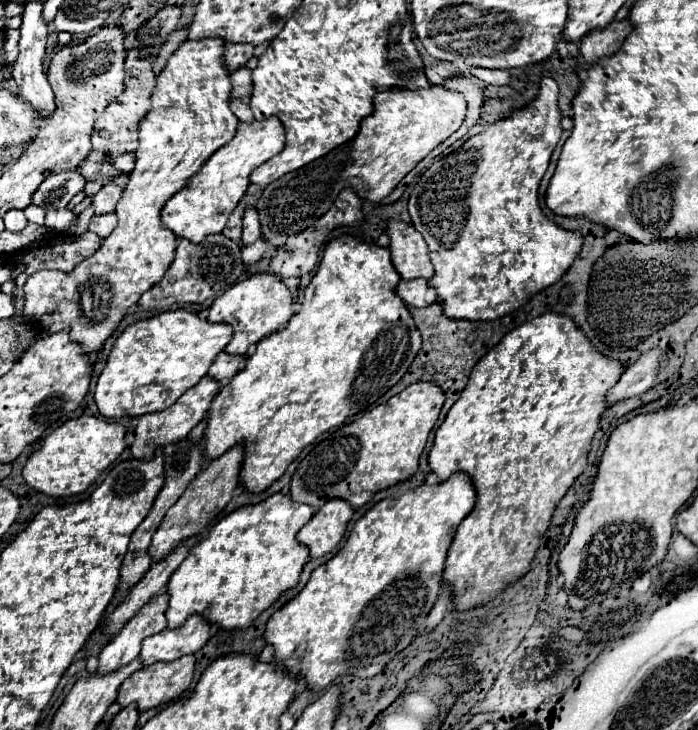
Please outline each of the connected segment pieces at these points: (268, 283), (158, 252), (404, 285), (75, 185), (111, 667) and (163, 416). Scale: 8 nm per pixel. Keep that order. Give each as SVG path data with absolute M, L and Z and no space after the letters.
M255 274L243 282L237 282L233 288L223 292L219 298L215 298L213 306L209 308L209 322L227 322L233 326L233 338L227 344L227 354L239 354L247 356L249 346L257 344L265 336L281 330L287 326L289 318L295 314L293 310L293 298L289 294L289 288L277 280L273 274Z
M201 40L201 42L183 42L175 54L169 58L165 70L157 76L157 86L151 96L151 112L147 120L139 126L139 152L135 170L129 174L129 184L117 204L117 228L103 240L101 248L75 266L73 272L63 274L55 270L41 270L29 276L25 284L25 312L23 320L37 320L41 328L49 334L69 328L71 340L81 344L81 352L91 354L101 350L105 340L117 330L127 310L137 304L143 292L147 292L153 284L157 284L167 268L173 262L177 238L173 232L167 232L161 224L161 208L169 198L181 192L187 182L199 174L201 166L207 158L221 146L233 140L237 132L237 116L229 108L231 100L231 80L227 70L223 68L223 40Z
M415 278L411 282L401 280L395 286L395 294L401 296L401 300L407 306L415 306L415 308L423 308L437 302L437 292L427 284L425 278Z
M61 172L61 174L51 174L35 192L33 204L47 208L47 210L59 210L69 204L69 200L85 188L85 178L77 172Z
M163 594L155 602L145 604L131 622L101 650L99 654L99 674L113 674L119 668L127 666L135 658L139 658L139 648L143 638L153 636L161 630L165 630L165 610L167 610L169 596Z
M205 376L195 388L191 388L191 392L185 392L171 408L163 410L163 412L153 412L147 416L141 416L135 428L135 440L131 444L131 454L137 460L149 460L155 452L155 448L159 446L167 446L167 444L175 444L179 440L185 440L185 436L205 418L213 398L217 396L219 386L215 380L211 380L209 376Z

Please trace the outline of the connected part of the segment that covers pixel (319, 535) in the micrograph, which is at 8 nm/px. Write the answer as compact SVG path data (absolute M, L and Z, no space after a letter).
M329 500L297 534L299 544L307 546L311 556L329 554L345 536L353 508L345 500Z

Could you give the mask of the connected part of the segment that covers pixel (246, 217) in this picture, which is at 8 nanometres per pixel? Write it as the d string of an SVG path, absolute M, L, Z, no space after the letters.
M247 208L243 214L243 244L253 244L261 236L261 226L255 208Z

